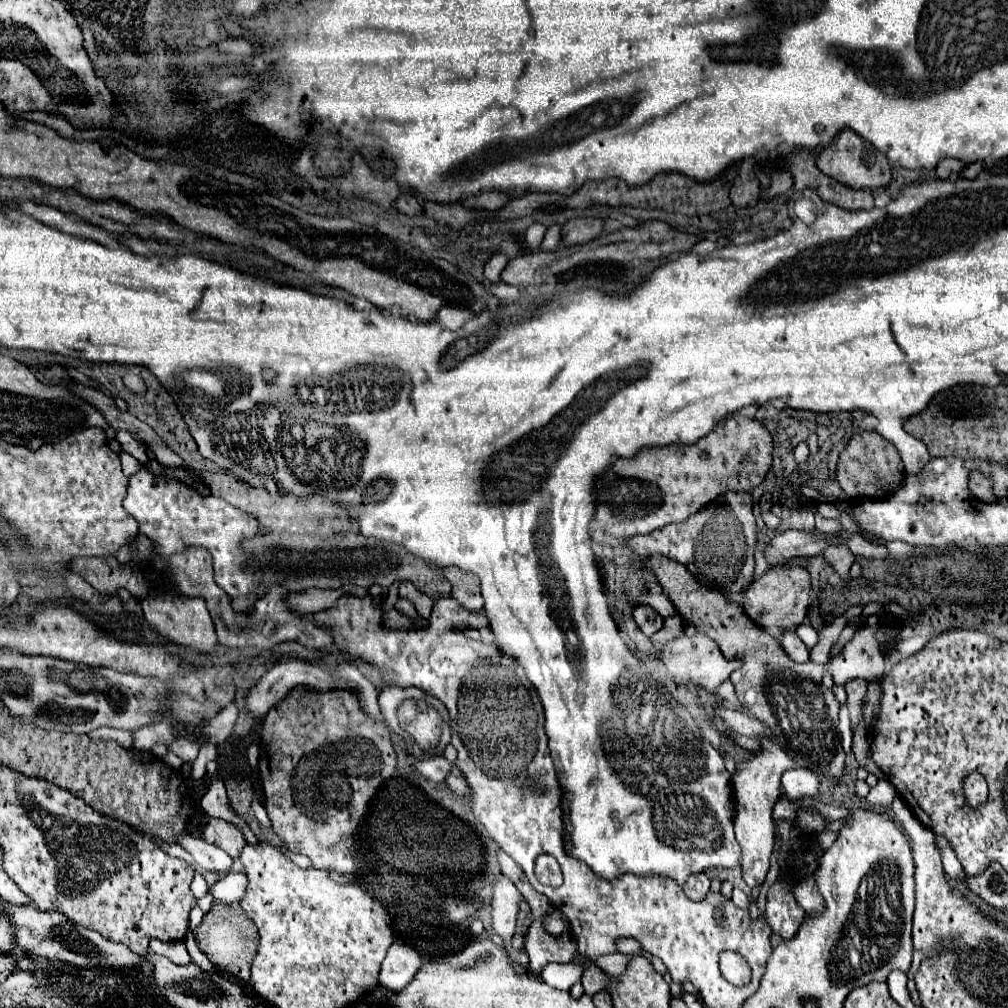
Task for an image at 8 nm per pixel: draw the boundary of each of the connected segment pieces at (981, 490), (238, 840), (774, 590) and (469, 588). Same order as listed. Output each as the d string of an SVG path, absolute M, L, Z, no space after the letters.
M972 471L970 473L970 489L972 493L982 501L982 503L994 503L994 491L992 491L992 481L986 473L982 471Z
M206 817L206 825L202 829L202 839L224 849L230 857L238 857L242 847L246 845L242 833L228 821Z
M776 565L768 569L762 577L754 579L752 585L746 587L746 599L744 599L744 611L772 637L780 637L783 629L794 629L806 619L808 607L810 607L810 573L800 565Z
M444 569L444 579L450 581L450 585L456 589L456 599L466 607L468 611L480 611L482 609L482 597L480 597L480 581L470 575L462 573L460 569Z

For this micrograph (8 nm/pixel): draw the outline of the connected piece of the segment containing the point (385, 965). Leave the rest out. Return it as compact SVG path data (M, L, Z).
M394 943L388 949L386 959L382 961L378 983L390 991L404 989L414 979L420 967L422 967L422 959L412 947Z

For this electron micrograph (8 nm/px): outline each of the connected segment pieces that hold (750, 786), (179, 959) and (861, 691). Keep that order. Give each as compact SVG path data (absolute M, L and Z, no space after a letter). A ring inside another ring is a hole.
M764 737L760 743L760 751L744 757L736 763L732 773L734 785L734 829L736 839L742 847L742 875L748 887L756 887L764 883L764 877L770 869L770 855L774 847L774 819L772 809L780 799L780 775L790 769L794 763L790 757L776 745L774 739Z
M152 939L149 943L149 952L168 957L174 963L190 963L190 955L186 953L184 941L163 942L159 939Z
M852 679L852 681L846 683L846 693L848 693L846 707L850 711L852 727L858 727L862 723L862 711L864 711L864 703L866 703L866 691L868 691L868 681L866 679Z

